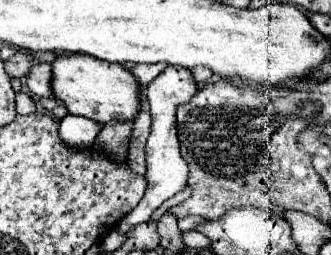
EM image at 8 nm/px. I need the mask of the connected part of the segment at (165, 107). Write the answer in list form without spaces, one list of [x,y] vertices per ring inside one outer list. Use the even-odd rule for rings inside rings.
[[[167,66],[147,88],[145,88],[145,96],[149,102],[149,110],[153,116],[153,124],[151,124],[151,134],[147,138],[147,146],[145,146],[145,158],[147,158],[147,192],[141,200],[141,204],[131,210],[131,214],[127,214],[121,224],[117,224],[117,232],[121,232],[123,236],[127,236],[127,232],[131,228],[135,228],[141,222],[147,222],[149,216],[173,194],[177,194],[179,190],[185,188],[187,184],[187,162],[181,158],[179,152],[179,138],[177,138],[177,118],[175,118],[175,110],[181,104],[191,102],[193,94],[199,90],[197,82],[193,80],[193,74],[189,68],[181,68],[181,66]]]

